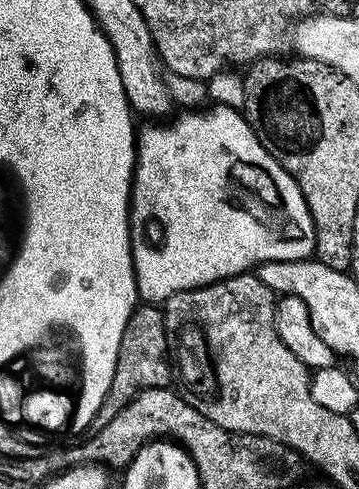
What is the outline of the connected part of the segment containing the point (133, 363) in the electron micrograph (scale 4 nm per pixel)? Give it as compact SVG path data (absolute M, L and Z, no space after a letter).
M139 306L128 318L128 326L124 330L121 340L117 341L118 357L114 360L114 373L110 376L110 385L104 388L106 397L103 405L97 410L89 422L91 433L104 430L136 394L149 388L164 388L172 380L172 364L168 359L166 347L166 327L162 317L162 308L158 306Z

